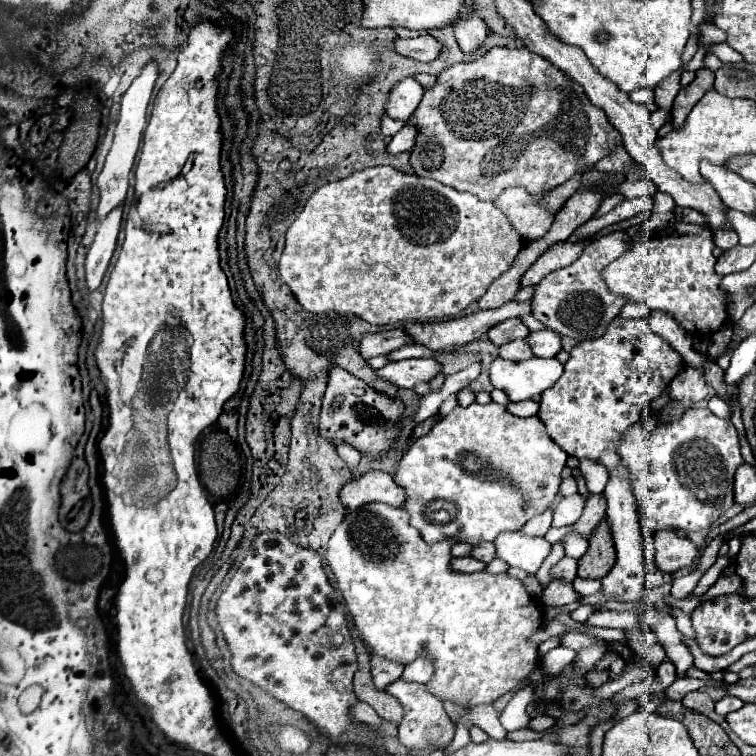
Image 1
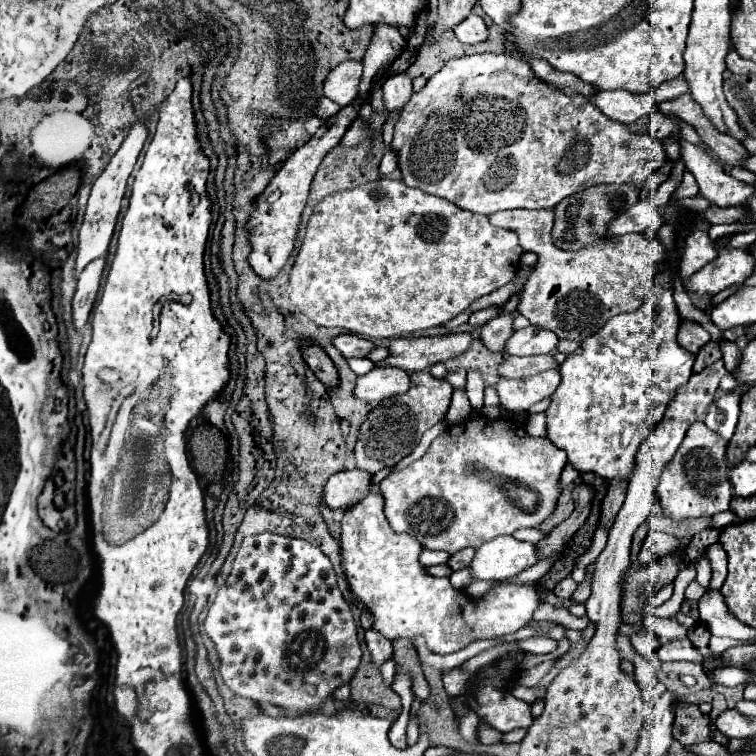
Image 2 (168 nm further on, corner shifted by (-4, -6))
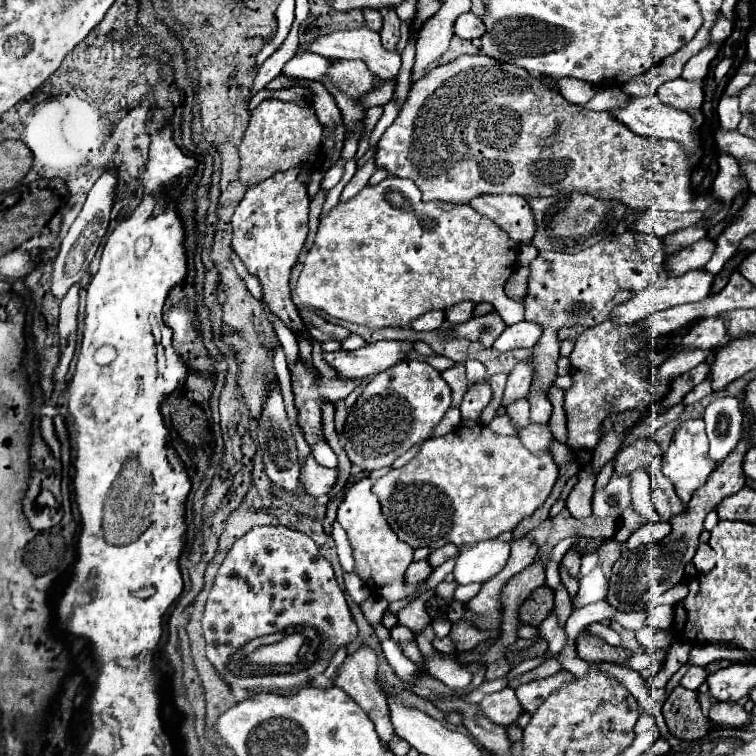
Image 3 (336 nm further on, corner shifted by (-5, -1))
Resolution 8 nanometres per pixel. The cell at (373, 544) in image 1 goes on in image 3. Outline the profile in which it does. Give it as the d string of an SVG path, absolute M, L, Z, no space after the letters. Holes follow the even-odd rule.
M361 479L357 481L347 493L343 503L337 509L337 521L341 523L341 527L347 531L351 549L353 549L353 557L355 557L355 573L361 577L361 581L379 597L387 599L389 603L393 601L401 601L407 597L413 597L415 593L427 593L433 591L441 581L445 581L445 575L449 571L453 571L455 559L445 561L443 565L439 565L423 583L417 585L409 585L405 581L405 571L413 561L413 547L403 543L397 533L387 525L387 519L381 511L381 503L379 499L373 495L371 491L371 479Z

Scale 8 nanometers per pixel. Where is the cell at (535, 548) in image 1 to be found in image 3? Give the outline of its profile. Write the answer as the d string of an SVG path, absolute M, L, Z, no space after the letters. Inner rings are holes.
M485 539L465 549L457 557L453 569L455 581L459 585L467 583L485 583L495 577L509 559L509 543L501 539Z

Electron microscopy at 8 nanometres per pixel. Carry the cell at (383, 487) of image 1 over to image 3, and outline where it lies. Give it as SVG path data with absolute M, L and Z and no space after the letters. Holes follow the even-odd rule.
M313 457L305 461L301 467L301 483L309 495L313 495L317 501L327 501L329 491L335 487L339 477L339 469L327 469L321 467Z

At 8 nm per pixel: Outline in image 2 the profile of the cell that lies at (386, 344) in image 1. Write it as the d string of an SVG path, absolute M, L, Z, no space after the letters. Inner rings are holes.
M340 334L340 336L336 336L334 338L334 346L346 358L350 358L350 356L364 358L374 348L374 344L370 340L364 340L360 336L356 336L356 334Z

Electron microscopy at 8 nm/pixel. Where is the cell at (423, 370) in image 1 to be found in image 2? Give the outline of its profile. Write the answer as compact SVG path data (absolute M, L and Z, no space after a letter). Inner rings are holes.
M372 368L368 374L358 376L354 396L364 402L380 402L392 394L402 394L410 388L410 372L396 368Z

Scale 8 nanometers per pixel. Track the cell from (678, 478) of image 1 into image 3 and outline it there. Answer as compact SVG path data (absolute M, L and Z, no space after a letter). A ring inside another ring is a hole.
M689 419L681 423L673 435L667 453L663 455L663 475L673 483L675 493L683 501L683 505L691 501L693 493L705 485L709 473L715 469L715 461L709 459L707 453L709 453L709 443L707 443L703 419Z

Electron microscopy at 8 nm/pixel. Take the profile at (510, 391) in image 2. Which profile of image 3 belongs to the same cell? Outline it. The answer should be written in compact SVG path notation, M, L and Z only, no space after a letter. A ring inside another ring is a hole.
M527 397L517 399L515 403L511 403L507 407L507 415L513 417L513 423L519 425L519 429L527 427L529 425L529 401L527 401Z

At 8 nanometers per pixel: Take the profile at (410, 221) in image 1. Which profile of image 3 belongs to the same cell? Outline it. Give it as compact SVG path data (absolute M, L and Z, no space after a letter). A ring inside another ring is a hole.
M389 175L387 179L383 179L377 185L367 185L363 187L351 201L339 201L327 215L321 217L318 230L315 235L315 241L303 261L303 269L301 275L297 279L297 287L295 287L295 295L297 295L297 303L299 307L305 309L313 309L313 311L321 311L327 313L333 319L341 319L341 321L349 321L355 325L365 325L371 329L383 329L383 327L407 327L411 325L417 317L433 311L433 309L441 309L441 311L449 311L453 305L461 303L461 301L475 301L475 303L491 303L497 313L503 317L503 321L507 325L519 323L523 321L523 305L519 301L511 301L505 293L499 291L499 285L505 285L505 281L509 279L509 275L513 273L513 269L517 267L517 243L511 241L511 237L495 223L491 223L487 217L475 213L475 209L471 209L469 205L451 205L445 201L423 201L421 199L421 191L417 189L417 185L413 181L407 179L399 179L395 175Z

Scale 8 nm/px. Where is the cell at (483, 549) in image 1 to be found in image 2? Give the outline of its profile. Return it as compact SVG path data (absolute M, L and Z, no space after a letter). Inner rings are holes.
M462 548L462 550L458 550L456 554L452 554L446 564L448 564L452 570L462 570L462 568L466 568L466 566L472 562L474 552L476 552L474 548Z

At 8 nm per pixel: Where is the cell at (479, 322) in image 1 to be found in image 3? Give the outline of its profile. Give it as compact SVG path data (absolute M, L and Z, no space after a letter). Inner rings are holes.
M379 341L369 343L357 351L339 351L325 353L325 359L339 377L343 379L361 379L377 375L385 369L391 369L395 363L405 361L407 355L415 349L413 341Z

